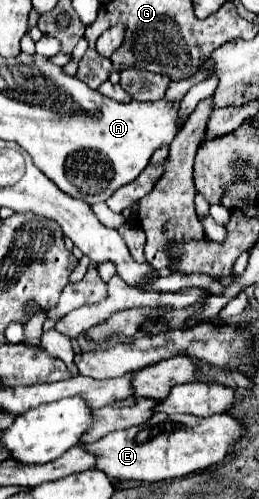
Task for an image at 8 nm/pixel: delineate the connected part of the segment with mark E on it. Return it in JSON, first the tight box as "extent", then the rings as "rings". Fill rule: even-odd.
{"extent":[82,413,242,481],"rings":[[[154,413],[144,425],[122,431],[112,431],[100,441],[82,445],[96,457],[94,469],[106,473],[112,481],[166,481],[186,477],[220,463],[226,457],[228,445],[240,439],[242,423],[228,413],[194,417],[194,415],[166,415]]]}

